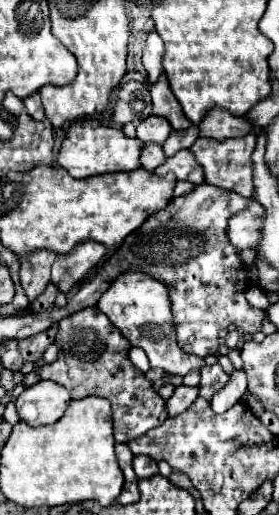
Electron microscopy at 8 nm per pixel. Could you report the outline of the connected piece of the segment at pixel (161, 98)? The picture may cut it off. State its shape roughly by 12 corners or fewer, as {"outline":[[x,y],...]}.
{"outline":[[166,76],[150,86],[152,114],[174,130],[192,126],[172,96]]}

